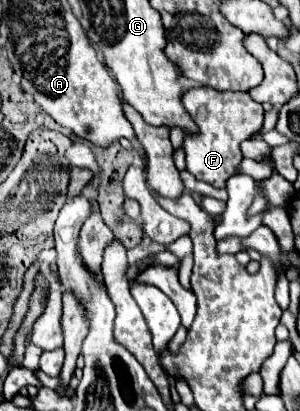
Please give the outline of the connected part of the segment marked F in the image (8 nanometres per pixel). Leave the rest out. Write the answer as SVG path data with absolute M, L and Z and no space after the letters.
M191 88L183 94L183 106L191 114L199 132L185 136L187 170L215 188L225 188L227 180L239 174L243 154L239 144L263 126L263 106L247 92L221 92L215 88Z

